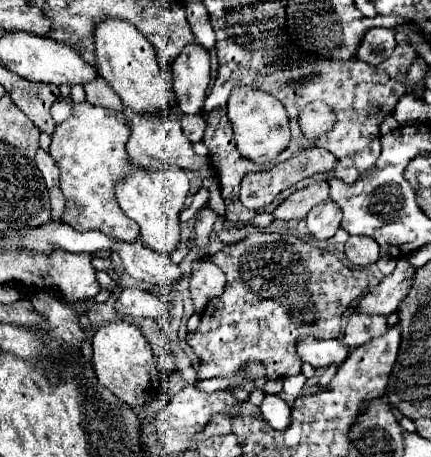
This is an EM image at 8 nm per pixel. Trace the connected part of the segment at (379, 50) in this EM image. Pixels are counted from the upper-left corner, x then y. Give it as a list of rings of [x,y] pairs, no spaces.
[[[368,29],[358,45],[356,57],[370,63],[370,65],[378,65],[380,61],[384,61],[384,57],[390,57],[392,51],[396,47],[396,39],[394,39],[394,31],[392,29]]]

